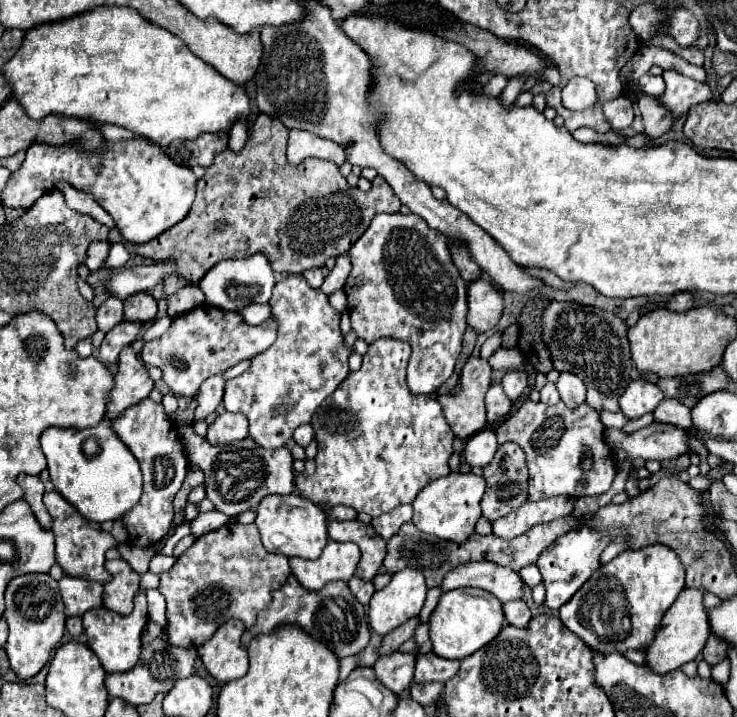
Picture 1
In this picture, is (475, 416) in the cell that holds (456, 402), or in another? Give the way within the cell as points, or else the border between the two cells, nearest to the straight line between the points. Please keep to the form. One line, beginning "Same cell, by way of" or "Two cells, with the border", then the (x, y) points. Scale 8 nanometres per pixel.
Same cell, by way of (468, 407)

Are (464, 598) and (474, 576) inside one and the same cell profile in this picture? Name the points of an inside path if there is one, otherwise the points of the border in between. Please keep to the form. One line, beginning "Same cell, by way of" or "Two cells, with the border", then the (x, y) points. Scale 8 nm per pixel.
Two cells, with the border (443, 592), (460, 588), (479, 588), (492, 593), (504, 604)

